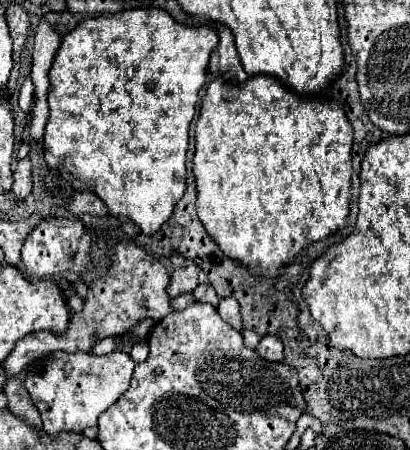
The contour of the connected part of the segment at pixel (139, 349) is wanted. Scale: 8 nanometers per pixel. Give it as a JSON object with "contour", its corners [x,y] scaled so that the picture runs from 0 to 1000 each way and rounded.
{"contour":[[[346,758],[346,762],[332,762],[322,776],[317,776],[317,793],[332,802],[332,807],[341,807],[341,802],[356,802],[356,793],[361,793],[361,784],[366,784],[366,771],[361,771],[361,758]]]}

